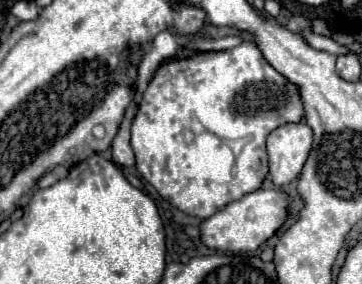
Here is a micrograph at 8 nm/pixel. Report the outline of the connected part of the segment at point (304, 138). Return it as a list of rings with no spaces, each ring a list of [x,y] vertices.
[[[305,120],[295,124],[283,124],[275,128],[267,138],[269,174],[275,186],[285,186],[295,180],[305,164],[313,142],[313,130]]]

